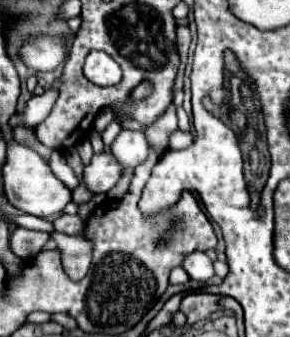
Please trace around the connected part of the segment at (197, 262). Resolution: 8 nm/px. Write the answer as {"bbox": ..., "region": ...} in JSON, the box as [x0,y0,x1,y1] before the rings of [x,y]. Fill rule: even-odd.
{"bbox":[182,252,214,282],"region":[[[192,252],[184,258],[182,262],[184,270],[190,274],[192,280],[200,280],[200,282],[206,282],[214,276],[214,266],[212,266],[212,260],[206,256],[206,252]]]}

